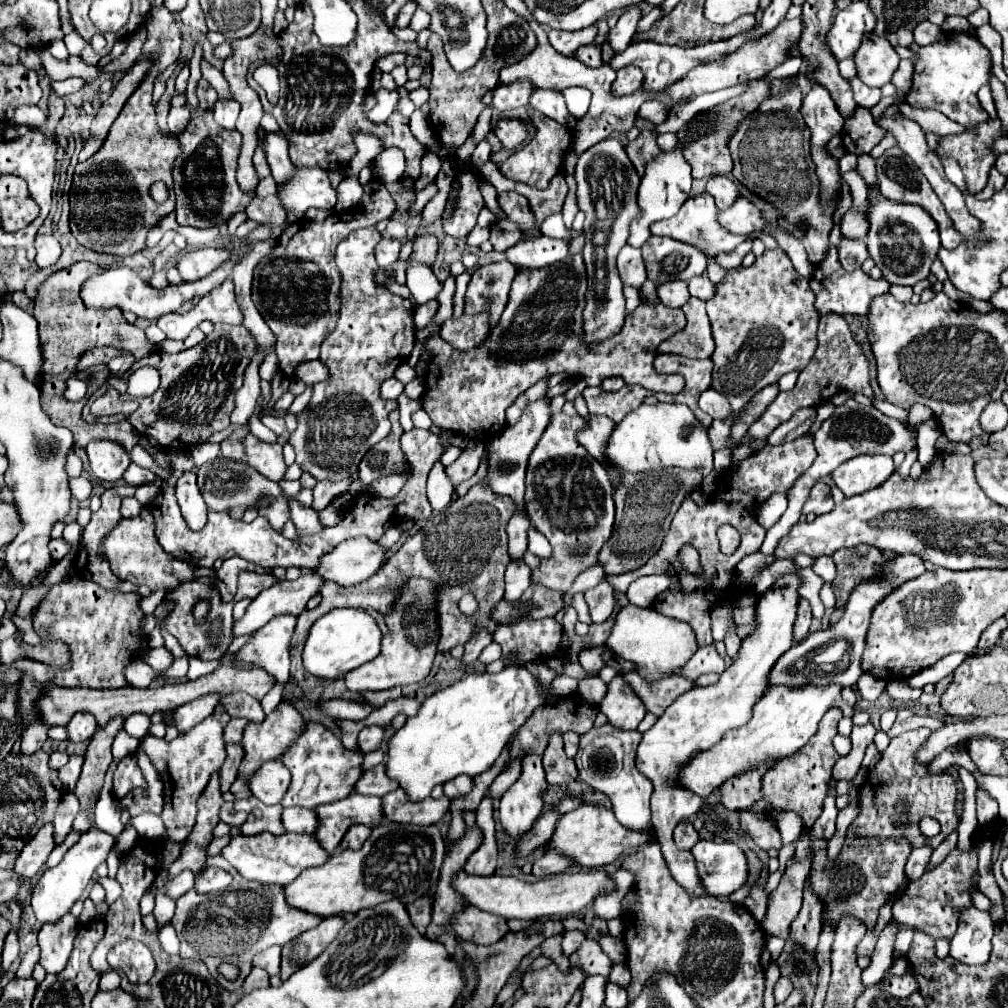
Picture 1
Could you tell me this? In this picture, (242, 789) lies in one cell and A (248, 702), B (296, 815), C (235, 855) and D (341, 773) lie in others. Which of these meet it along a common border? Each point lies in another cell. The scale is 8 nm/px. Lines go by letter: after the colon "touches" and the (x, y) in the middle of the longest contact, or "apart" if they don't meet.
A: touches (258, 721)
B: apart
C: apart
D: touches (292, 742)

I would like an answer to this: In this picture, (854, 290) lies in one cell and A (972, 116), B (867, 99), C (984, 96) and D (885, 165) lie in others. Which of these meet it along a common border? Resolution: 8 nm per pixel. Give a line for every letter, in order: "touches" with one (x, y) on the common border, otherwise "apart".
A: apart
B: apart
C: apart
D: apart

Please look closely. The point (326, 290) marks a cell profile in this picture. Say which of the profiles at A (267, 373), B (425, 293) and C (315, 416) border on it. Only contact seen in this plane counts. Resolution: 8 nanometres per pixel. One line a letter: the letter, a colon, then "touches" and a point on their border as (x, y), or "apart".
A: touches (277, 361)
B: apart
C: touches (340, 284)

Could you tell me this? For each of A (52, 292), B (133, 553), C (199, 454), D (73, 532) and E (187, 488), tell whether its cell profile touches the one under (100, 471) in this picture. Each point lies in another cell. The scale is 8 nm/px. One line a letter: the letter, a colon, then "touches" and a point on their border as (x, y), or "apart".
A: touches (110, 441)
B: apart
C: apart
D: apart
E: apart

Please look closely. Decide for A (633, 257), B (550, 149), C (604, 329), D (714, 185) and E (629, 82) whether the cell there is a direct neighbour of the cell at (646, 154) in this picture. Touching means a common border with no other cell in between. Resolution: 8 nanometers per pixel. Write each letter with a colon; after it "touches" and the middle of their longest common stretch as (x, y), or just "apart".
A: apart
B: apart
C: touches (630, 160)
D: apart
E: apart

